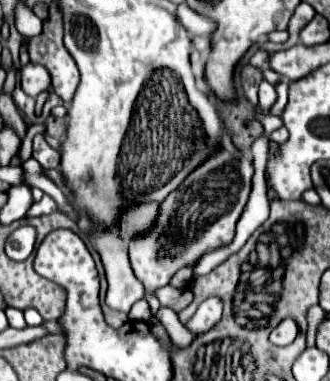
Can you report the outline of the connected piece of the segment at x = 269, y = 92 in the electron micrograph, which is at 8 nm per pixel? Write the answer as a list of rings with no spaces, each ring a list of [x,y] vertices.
[[[262,81],[258,87],[258,97],[260,97],[260,105],[264,111],[270,111],[270,105],[276,101],[276,91],[268,81]]]

